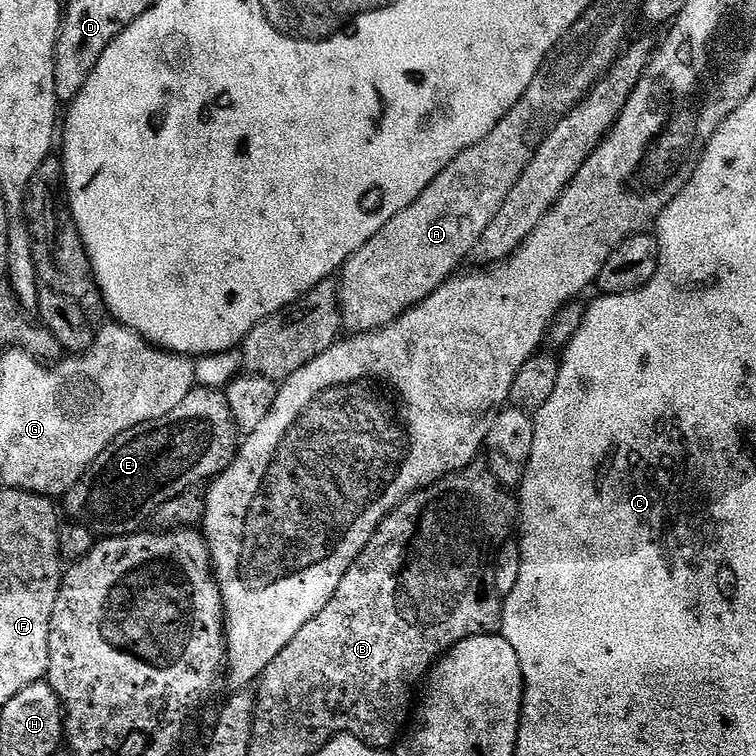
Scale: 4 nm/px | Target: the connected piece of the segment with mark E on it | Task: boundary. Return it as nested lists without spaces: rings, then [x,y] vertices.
[[[193,386],[190,394],[186,394],[170,414],[162,414],[162,418],[154,418],[154,422],[142,422],[142,426],[118,434],[118,438],[94,458],[86,474],[82,474],[72,489],[64,493],[63,511],[66,516],[68,511],[69,521],[85,524],[97,537],[126,536],[137,531],[147,516],[148,519],[155,517],[162,502],[170,502],[170,498],[178,498],[178,494],[195,489],[200,483],[203,485],[226,471],[237,451],[238,429],[230,414],[227,395],[219,388]]]

